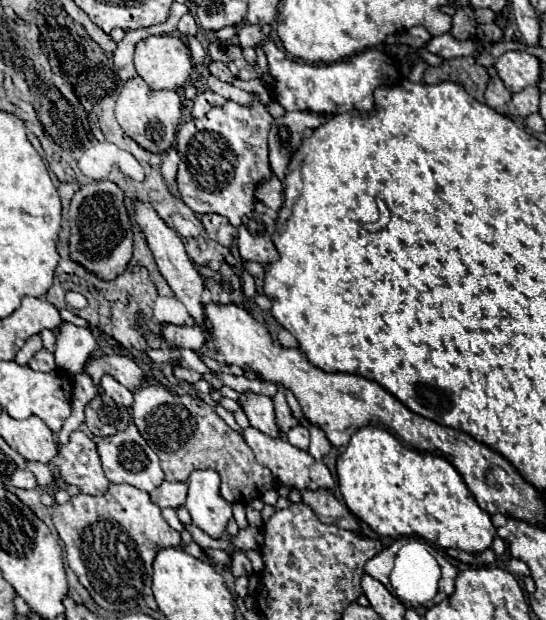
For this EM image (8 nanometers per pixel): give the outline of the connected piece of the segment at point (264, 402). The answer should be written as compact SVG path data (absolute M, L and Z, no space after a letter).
M246 390L246 392L240 392L240 402L252 428L258 428L260 432L274 438L280 436L280 430L274 422L274 406L268 396Z

